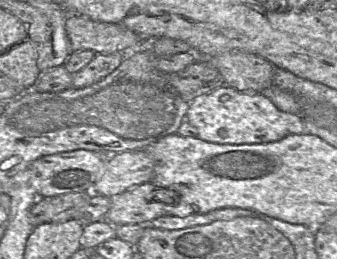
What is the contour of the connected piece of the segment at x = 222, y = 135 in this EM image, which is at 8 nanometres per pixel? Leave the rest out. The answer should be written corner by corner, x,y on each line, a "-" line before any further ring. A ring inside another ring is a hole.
222,85
196,97
190,104
186,120
197,129
197,137
218,144
269,143
289,135
286,112
281,111
262,93
239,91

